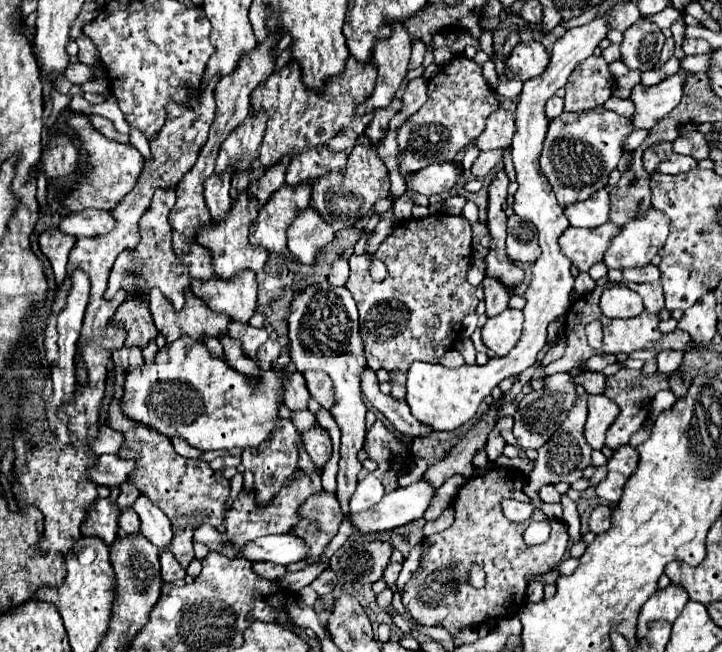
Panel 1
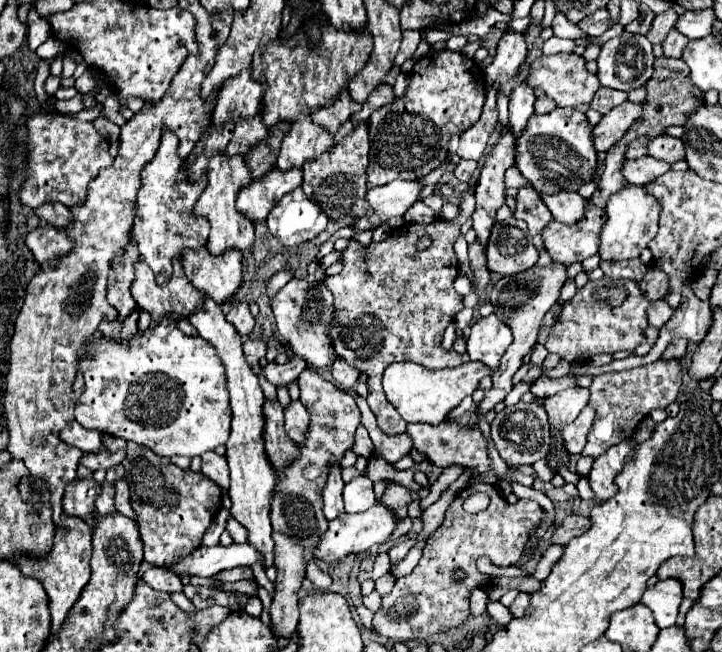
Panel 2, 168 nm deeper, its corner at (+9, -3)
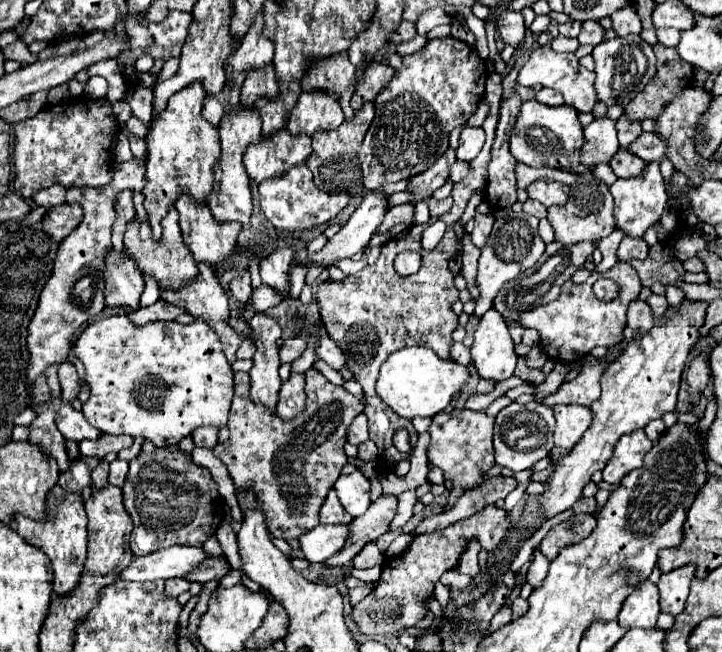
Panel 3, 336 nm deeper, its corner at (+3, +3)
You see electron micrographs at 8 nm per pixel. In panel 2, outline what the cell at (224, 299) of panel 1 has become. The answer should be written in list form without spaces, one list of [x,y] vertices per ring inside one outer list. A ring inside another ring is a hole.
[[[208,248],[190,250],[182,254],[182,266],[188,280],[218,304],[234,296],[242,284],[242,252],[230,248],[220,256],[212,256]]]

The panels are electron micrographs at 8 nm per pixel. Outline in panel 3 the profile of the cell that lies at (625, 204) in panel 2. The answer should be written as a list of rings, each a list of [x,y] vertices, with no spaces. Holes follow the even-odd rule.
[[[648,162],[646,170],[640,176],[616,180],[610,186],[610,192],[614,196],[614,218],[616,218],[616,230],[622,230],[628,238],[642,238],[644,232],[656,224],[666,208],[668,196],[664,188],[664,178],[660,174],[660,162]]]

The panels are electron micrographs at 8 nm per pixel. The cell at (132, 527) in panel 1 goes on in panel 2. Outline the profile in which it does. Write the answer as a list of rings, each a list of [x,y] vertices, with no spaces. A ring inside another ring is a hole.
[[[102,482],[102,492],[100,492],[100,496],[96,498],[94,506],[96,506],[96,510],[98,510],[100,516],[110,514],[110,512],[116,510],[116,508],[114,508],[114,486],[112,486],[112,484]]]

